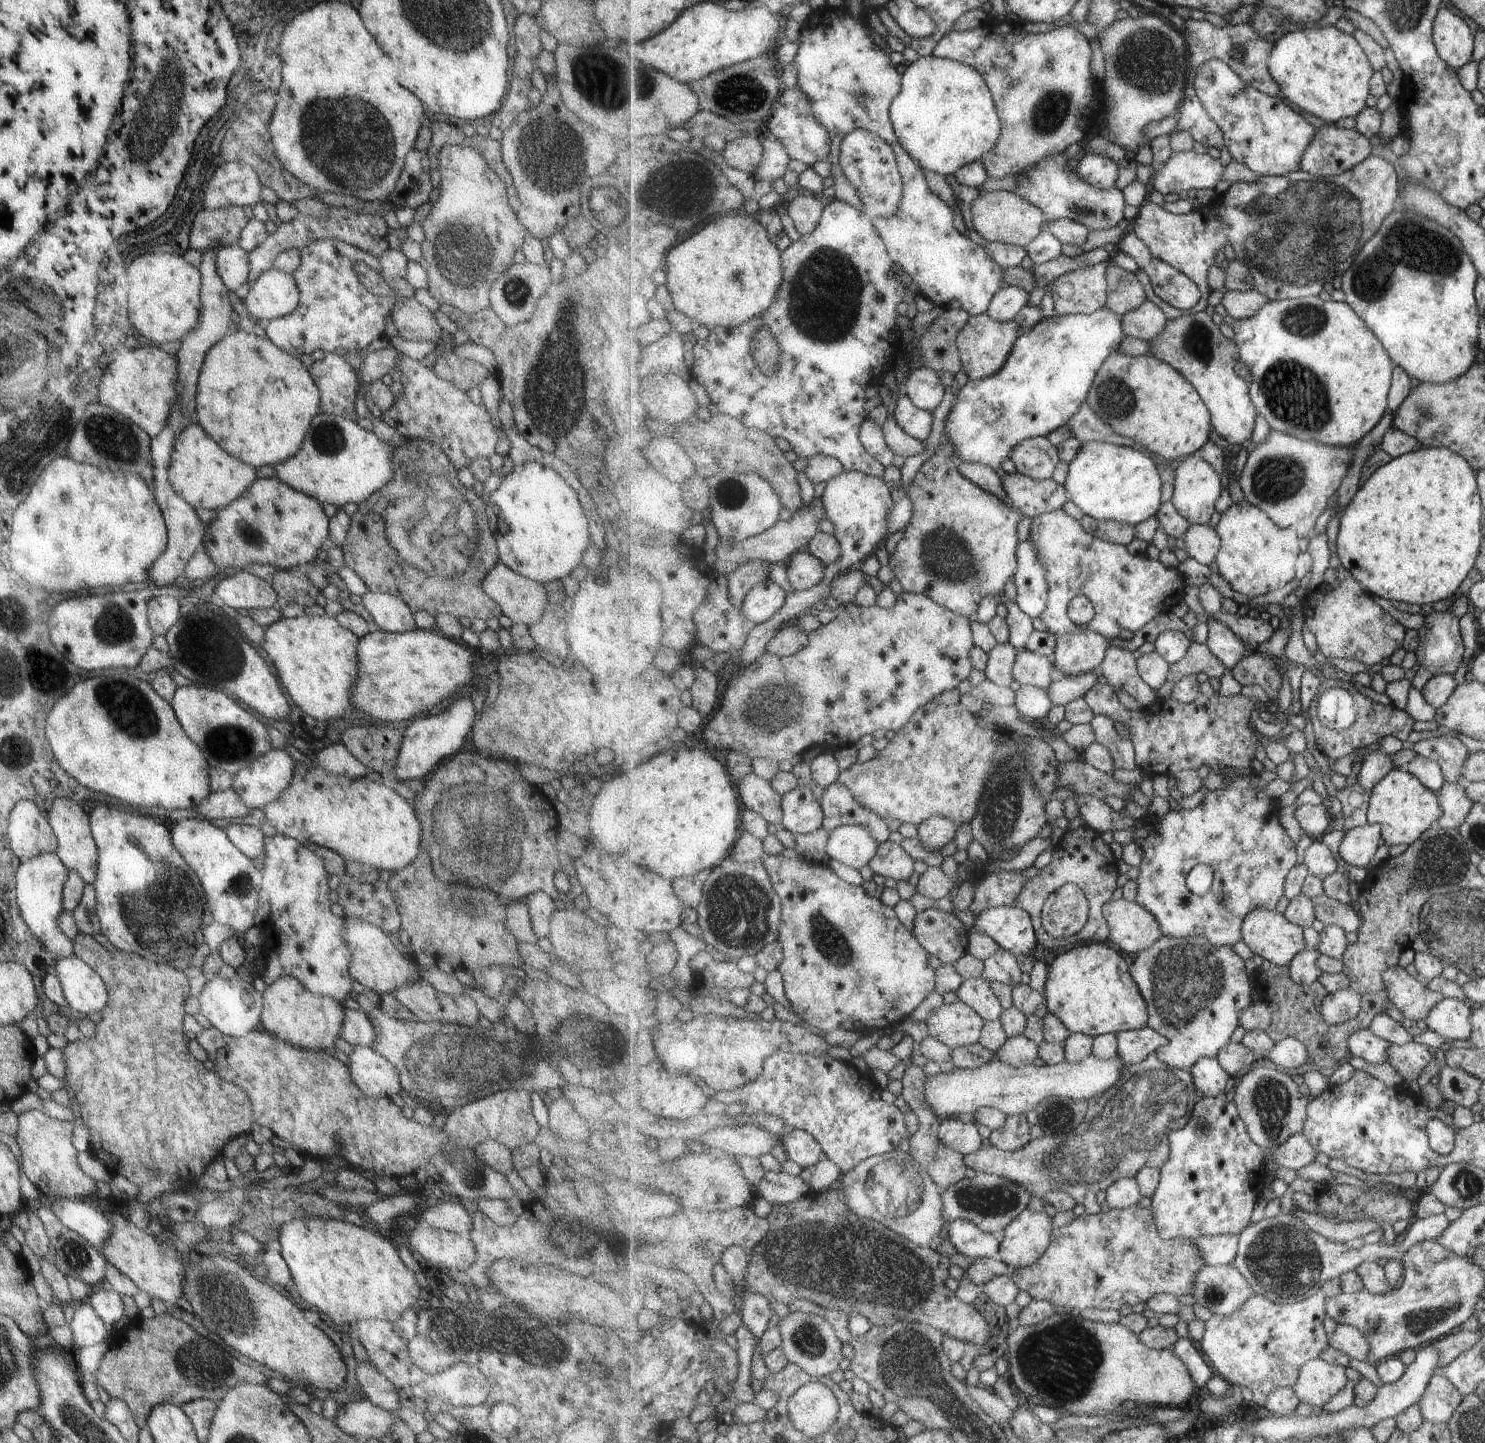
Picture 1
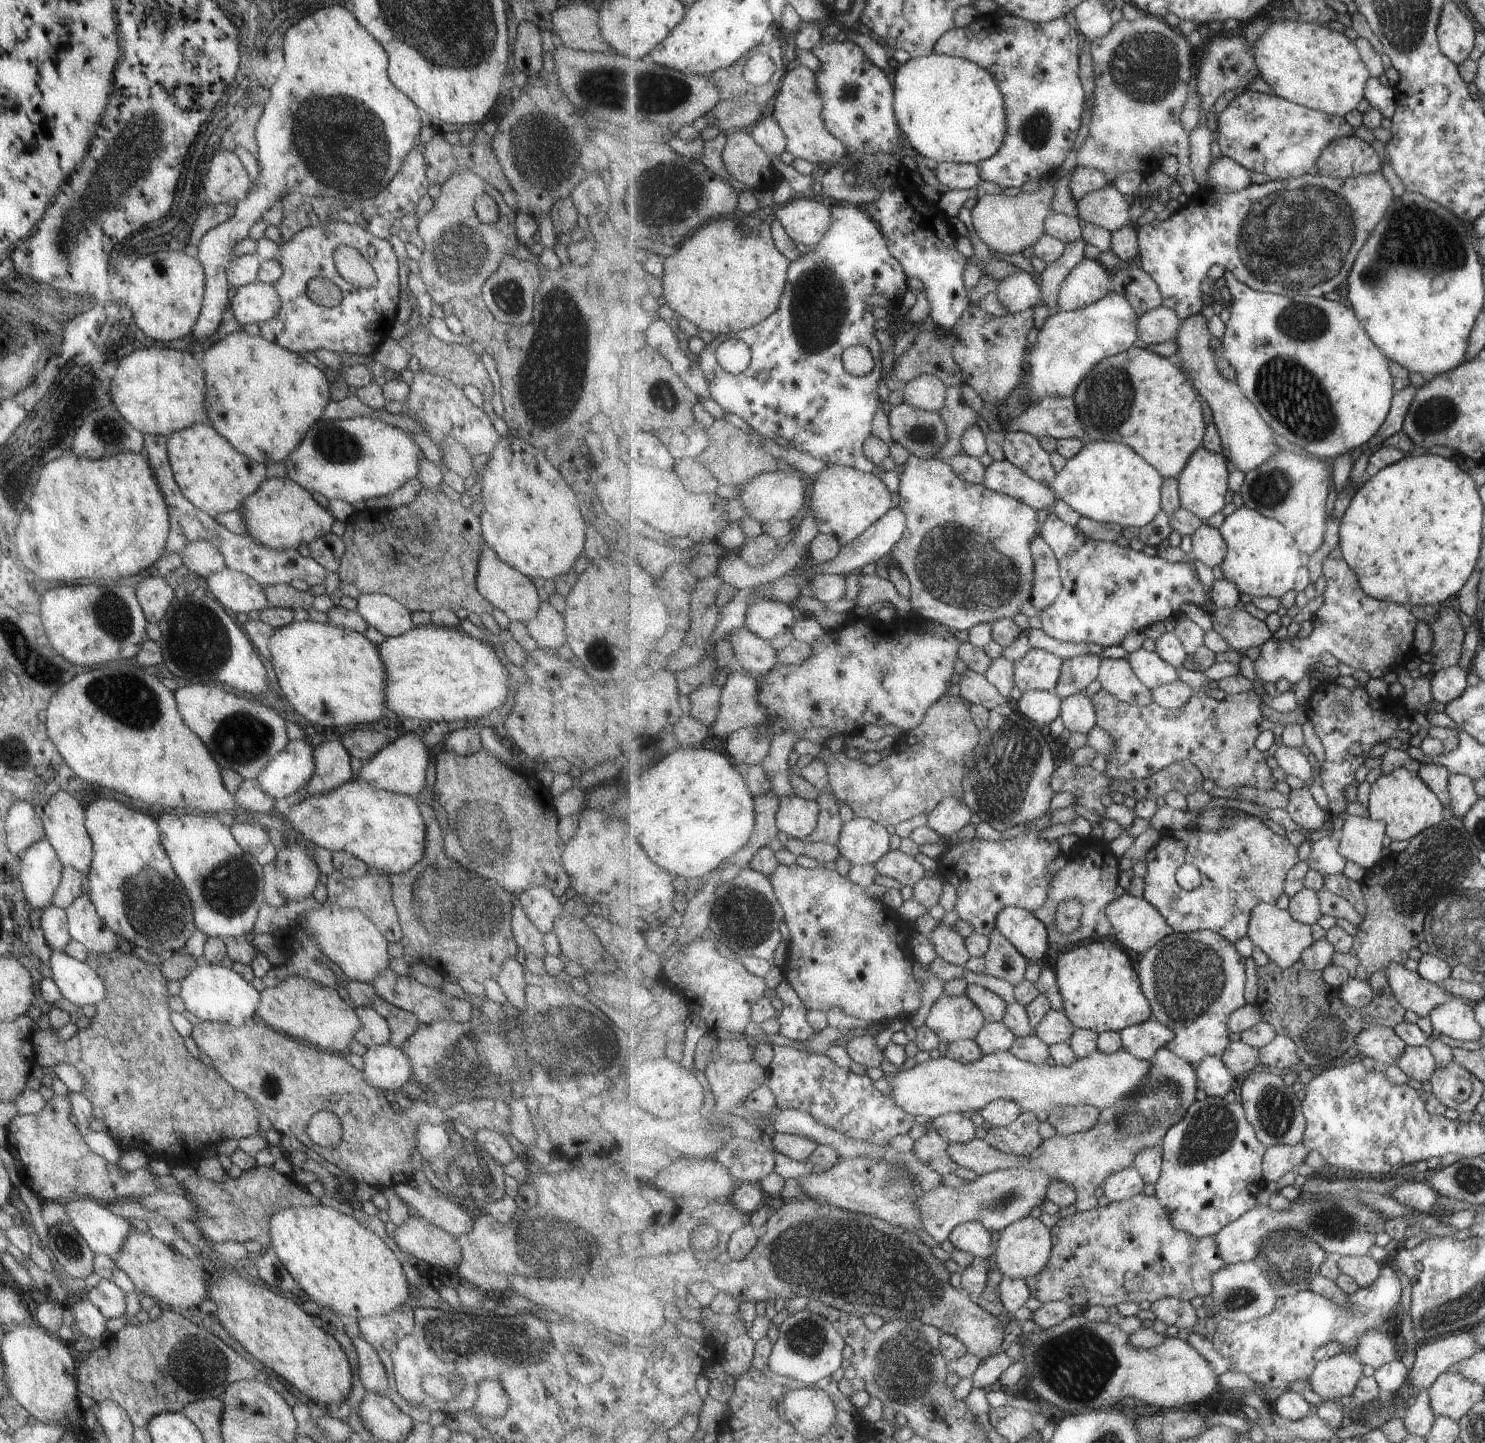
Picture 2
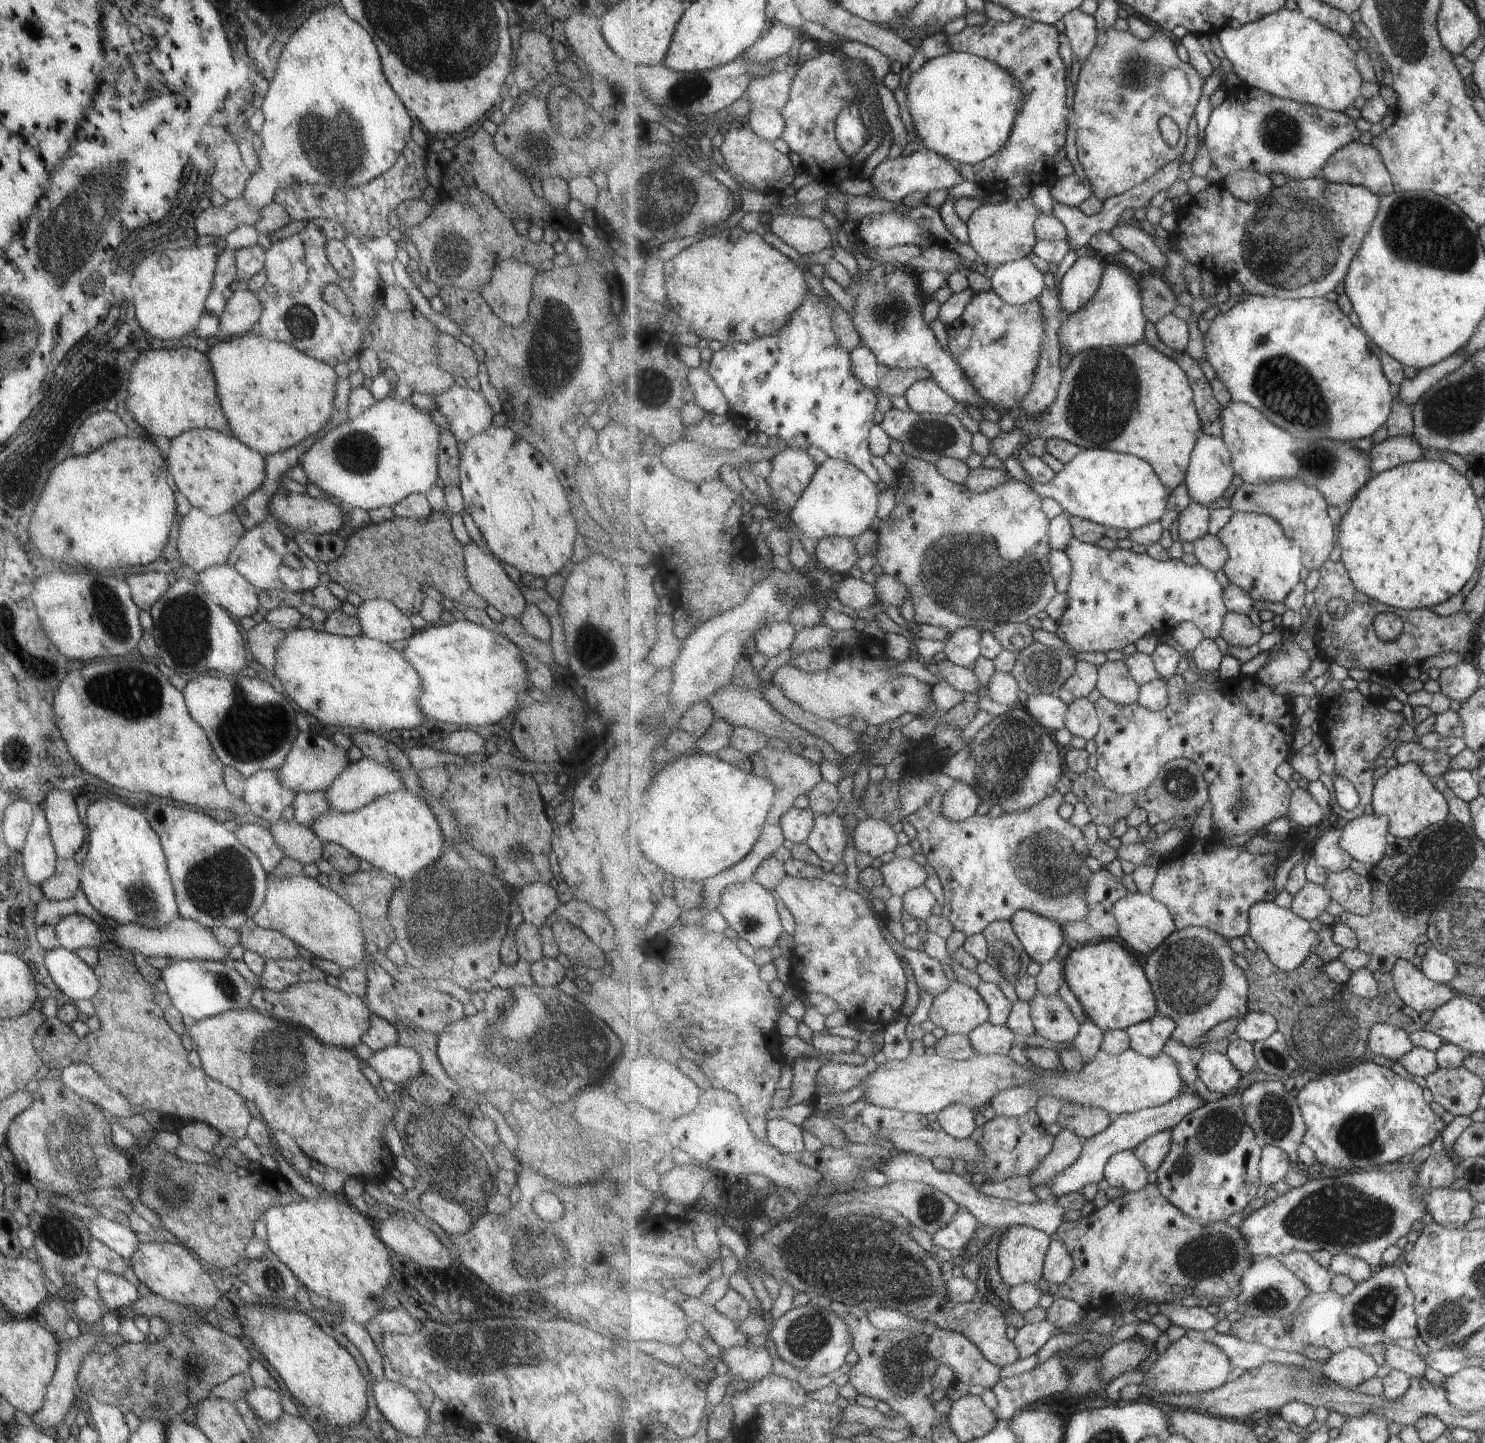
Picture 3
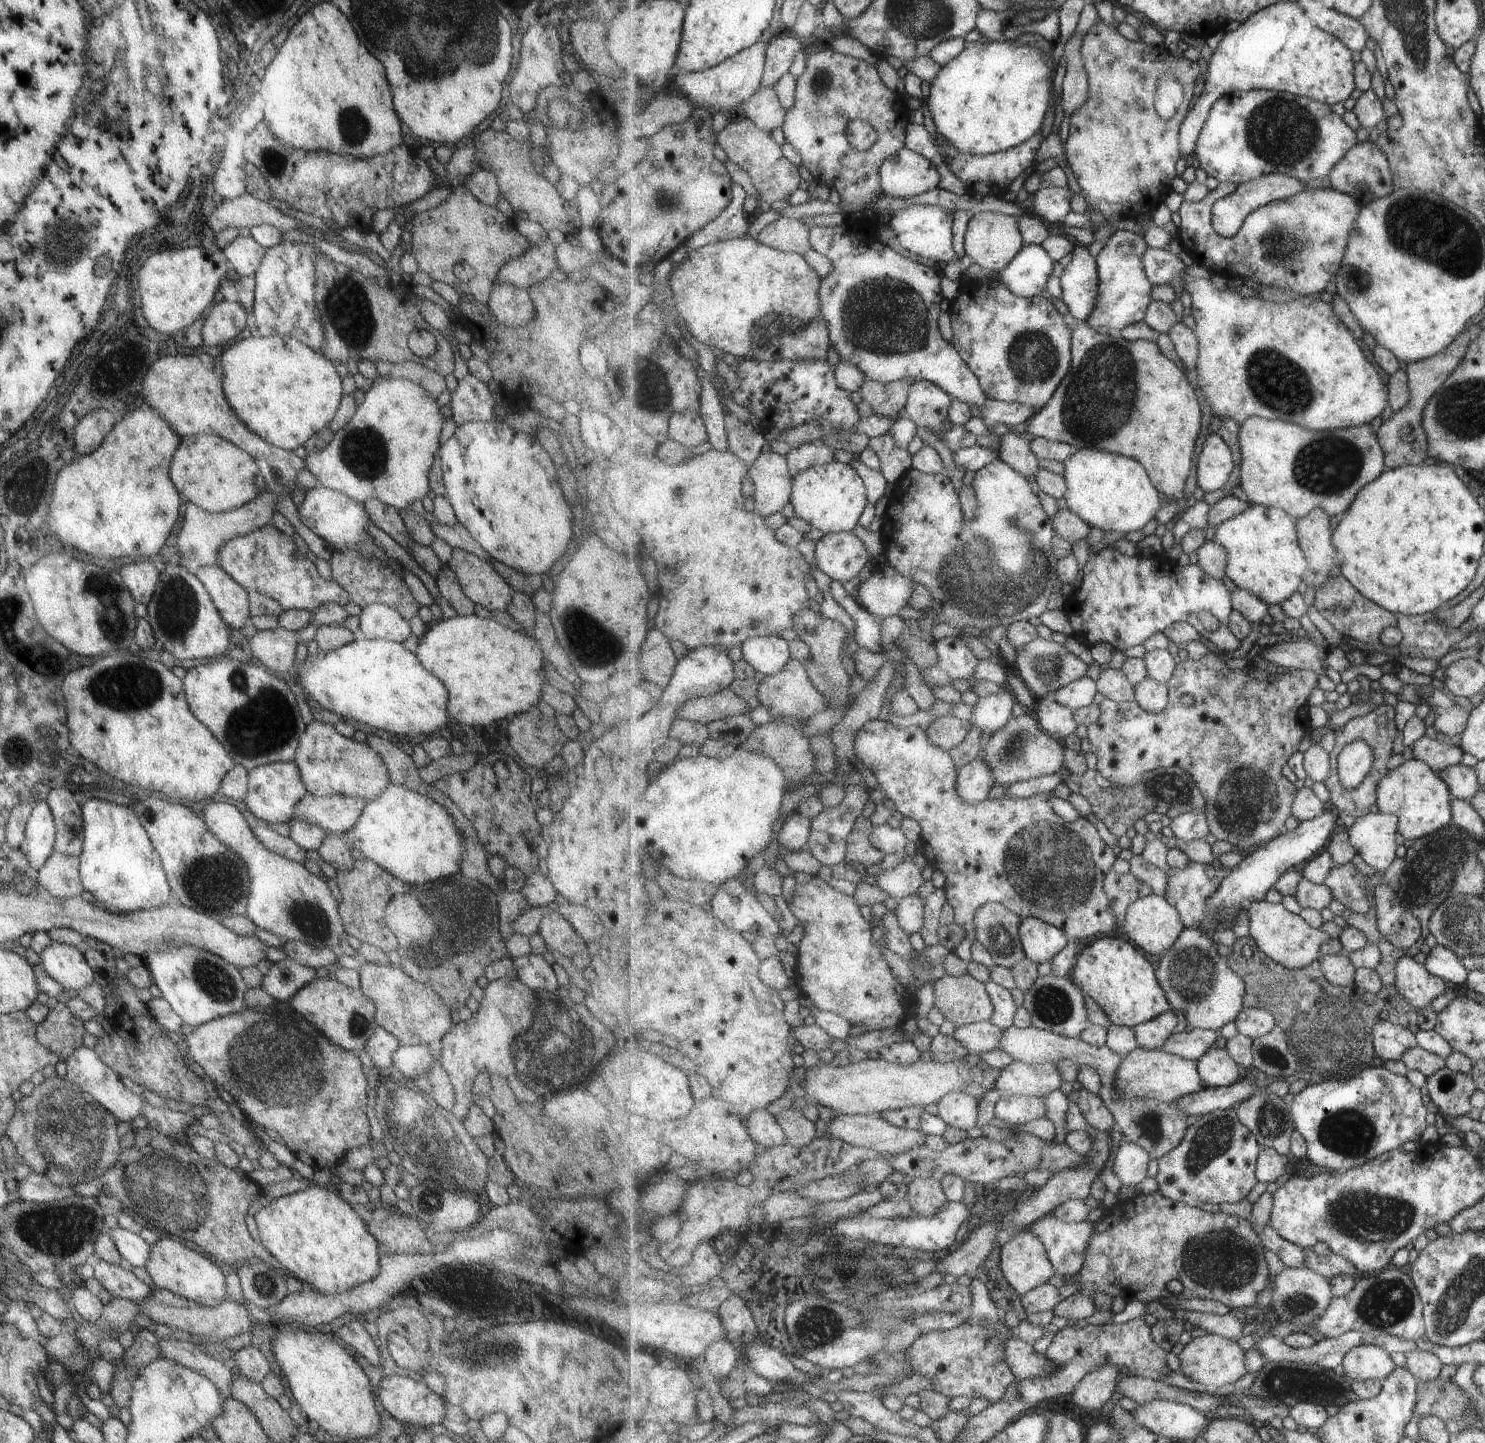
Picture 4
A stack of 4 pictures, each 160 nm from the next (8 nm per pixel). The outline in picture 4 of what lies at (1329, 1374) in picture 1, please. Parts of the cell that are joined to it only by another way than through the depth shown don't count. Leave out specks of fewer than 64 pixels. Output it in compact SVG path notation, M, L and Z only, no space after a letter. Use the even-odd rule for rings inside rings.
M1359 1346L1345 1356L1342 1374L1351 1380L1387 1380L1399 1368L1390 1353L1379 1346Z

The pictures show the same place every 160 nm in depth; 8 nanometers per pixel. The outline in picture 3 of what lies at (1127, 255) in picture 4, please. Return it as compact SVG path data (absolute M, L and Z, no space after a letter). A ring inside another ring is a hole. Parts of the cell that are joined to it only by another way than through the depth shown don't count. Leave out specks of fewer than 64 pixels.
M1106 260L1106 264L1107 267L1104 270L1104 277L1102 278L1098 294L1079 313L1069 315L1060 326L1058 332L1060 345L1063 352L1068 354L1069 360L1089 349L1112 346L1130 347L1145 341L1145 331L1149 320L1146 317L1146 313L1143 312L1143 299L1139 278L1135 277L1134 273L1131 273L1129 269L1126 269L1120 263L1111 263L1110 260Z

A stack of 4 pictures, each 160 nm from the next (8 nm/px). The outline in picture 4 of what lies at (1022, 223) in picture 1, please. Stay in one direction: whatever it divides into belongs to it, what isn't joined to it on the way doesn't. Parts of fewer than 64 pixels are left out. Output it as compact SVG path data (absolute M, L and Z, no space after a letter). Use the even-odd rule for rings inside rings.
M982 212L972 216L966 230L964 249L979 267L999 273L1022 252L1023 240L1019 217L1007 216L1001 212Z

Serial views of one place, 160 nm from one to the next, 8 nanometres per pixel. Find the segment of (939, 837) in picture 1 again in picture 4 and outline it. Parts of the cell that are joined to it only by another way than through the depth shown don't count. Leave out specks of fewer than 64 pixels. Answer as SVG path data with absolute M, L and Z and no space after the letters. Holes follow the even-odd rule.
M976 758L959 769L958 790L967 802L981 803L989 798L995 782L995 772L987 760Z

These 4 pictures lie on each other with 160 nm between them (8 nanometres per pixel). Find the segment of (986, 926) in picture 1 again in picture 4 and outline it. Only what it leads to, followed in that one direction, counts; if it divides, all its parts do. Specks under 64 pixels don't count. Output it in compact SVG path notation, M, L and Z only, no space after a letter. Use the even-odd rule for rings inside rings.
M1035 917L1023 919L1019 932L1026 958L1035 964L1052 963L1071 940L1061 928Z

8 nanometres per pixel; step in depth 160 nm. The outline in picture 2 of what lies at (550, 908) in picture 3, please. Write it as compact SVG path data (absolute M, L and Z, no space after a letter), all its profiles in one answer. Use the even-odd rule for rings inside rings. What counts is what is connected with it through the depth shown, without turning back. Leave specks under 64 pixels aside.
M542 886L525 889L513 900L542 935L552 929L554 920L563 912L557 897Z

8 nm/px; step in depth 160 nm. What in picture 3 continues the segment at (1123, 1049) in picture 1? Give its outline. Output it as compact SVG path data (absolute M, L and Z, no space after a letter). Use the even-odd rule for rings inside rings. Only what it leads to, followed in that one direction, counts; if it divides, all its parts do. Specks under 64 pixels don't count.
M1157 1014L1151 1020L1131 1025L1125 1031L1129 1035L1131 1049L1148 1057L1156 1057L1162 1053L1163 1046L1172 1038L1176 1028L1177 1023L1171 1017Z

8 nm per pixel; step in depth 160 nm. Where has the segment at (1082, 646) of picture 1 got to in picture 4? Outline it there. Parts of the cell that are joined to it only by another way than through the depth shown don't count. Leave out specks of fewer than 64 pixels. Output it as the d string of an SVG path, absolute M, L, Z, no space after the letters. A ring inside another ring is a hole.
M1085 676L1085 678L1071 682L1068 686L1057 690L1050 697L1055 702L1059 702L1061 706L1067 706L1075 712L1093 704L1097 692L1099 693L1097 682L1089 676Z

